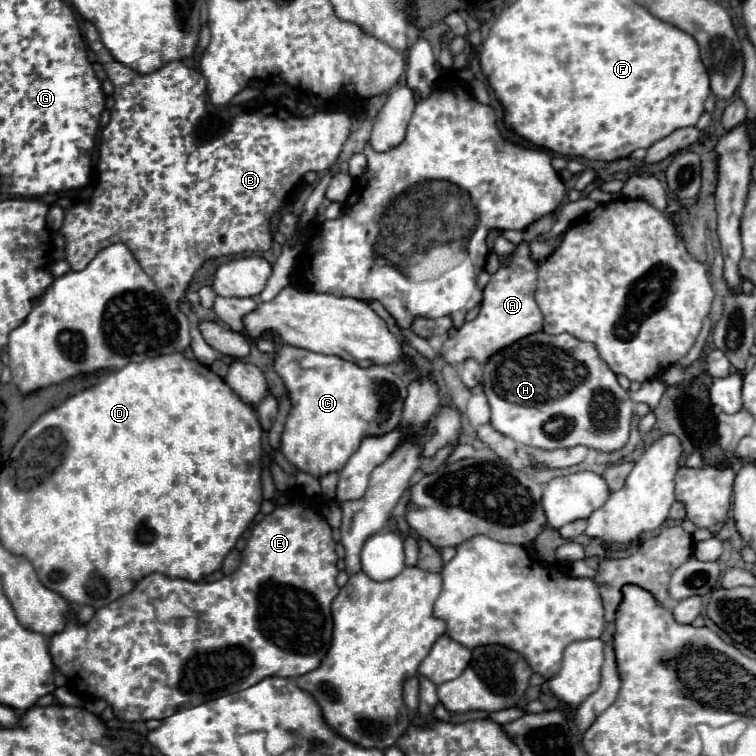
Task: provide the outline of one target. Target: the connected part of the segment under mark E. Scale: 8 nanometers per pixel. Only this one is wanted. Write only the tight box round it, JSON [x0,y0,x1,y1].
[49,499,339,721]

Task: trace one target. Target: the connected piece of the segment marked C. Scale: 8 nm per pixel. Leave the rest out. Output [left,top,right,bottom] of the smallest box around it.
[275,345,407,479]

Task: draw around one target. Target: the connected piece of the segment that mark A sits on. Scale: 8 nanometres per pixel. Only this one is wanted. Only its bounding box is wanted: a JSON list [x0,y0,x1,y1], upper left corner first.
[441,243,543,365]

